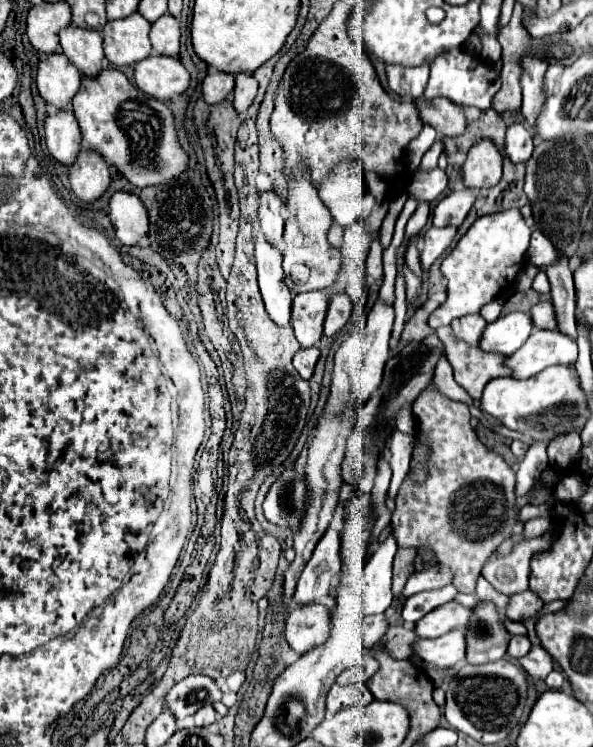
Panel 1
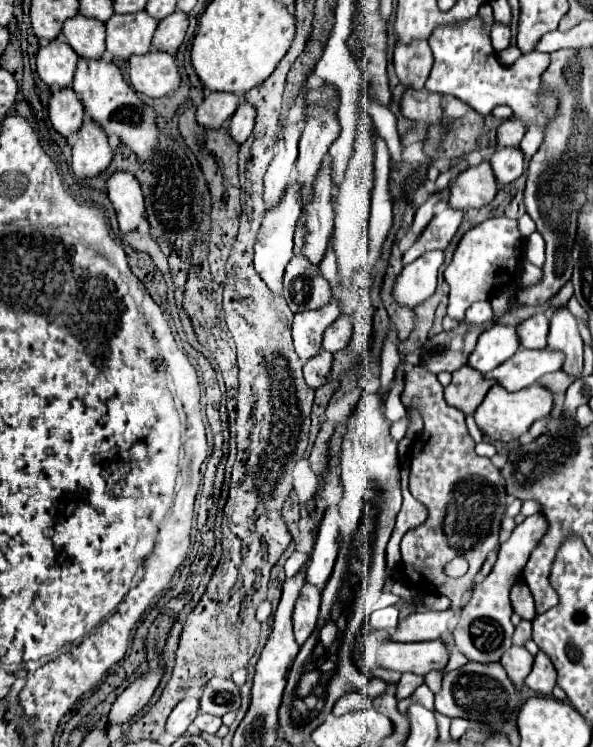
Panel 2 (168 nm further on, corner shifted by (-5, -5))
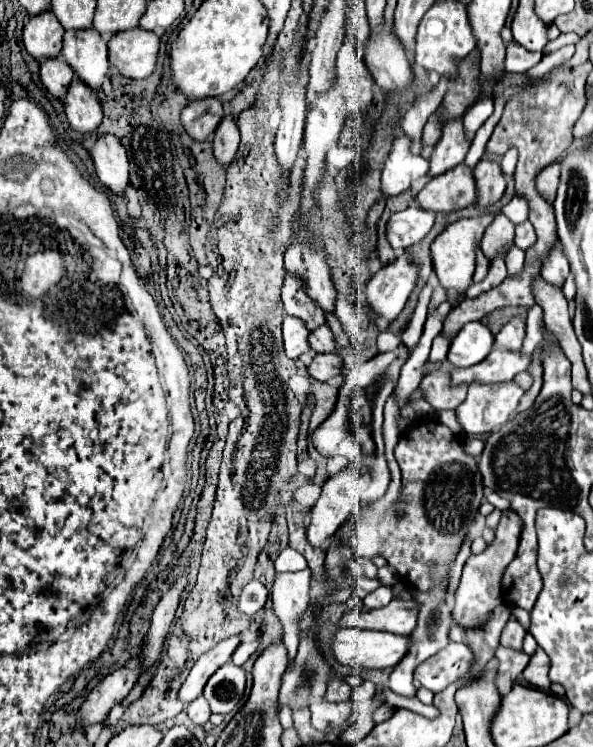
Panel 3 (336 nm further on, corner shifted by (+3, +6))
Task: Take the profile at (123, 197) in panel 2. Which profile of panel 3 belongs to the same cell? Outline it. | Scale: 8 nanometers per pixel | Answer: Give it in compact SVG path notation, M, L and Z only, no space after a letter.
M104 135L94 143L90 155L96 167L98 179L112 193L124 195L130 185L130 177L128 177L126 149L120 145L120 141L114 135Z

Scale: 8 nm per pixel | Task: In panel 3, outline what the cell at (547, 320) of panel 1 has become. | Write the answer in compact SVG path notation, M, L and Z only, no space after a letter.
M514 317L496 335L496 347L504 347L504 349L510 349L510 351L520 351L522 343L524 343L524 335L526 335L524 317Z

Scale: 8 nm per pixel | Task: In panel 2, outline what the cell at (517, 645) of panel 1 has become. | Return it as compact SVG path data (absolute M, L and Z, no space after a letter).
M512 646L500 658L500 664L508 672L508 678L516 688L520 688L524 684L526 676L532 670L532 662L534 662L534 656L524 646Z

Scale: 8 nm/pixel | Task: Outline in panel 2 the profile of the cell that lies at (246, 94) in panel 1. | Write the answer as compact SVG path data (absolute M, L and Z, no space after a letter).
M242 102L228 124L228 132L236 144L244 144L248 140L248 136L252 134L254 118L256 118L254 108L250 108L250 104Z

